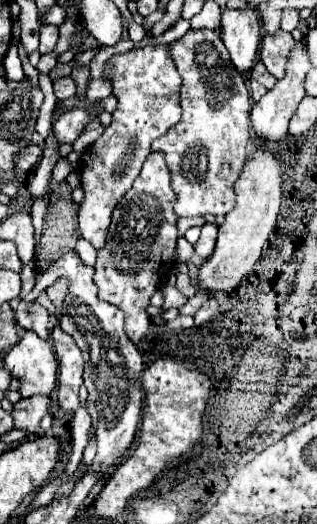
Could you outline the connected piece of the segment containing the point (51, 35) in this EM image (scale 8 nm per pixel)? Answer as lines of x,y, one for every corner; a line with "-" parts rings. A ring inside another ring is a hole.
43,25
41,27
41,43
39,53
51,53
59,39
59,27
57,25

